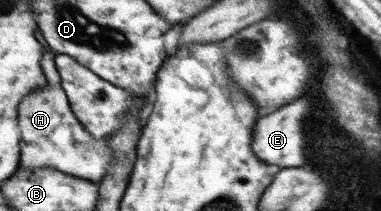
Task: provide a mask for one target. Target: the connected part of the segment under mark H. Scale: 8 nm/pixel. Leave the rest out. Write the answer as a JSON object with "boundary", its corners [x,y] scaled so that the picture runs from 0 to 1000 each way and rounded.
{"boundary":[[[121,227],[110,327],[118,336],[121,379],[129,384],[126,408],[89,427],[52,488],[47,583],[55,626],[55,754],[47,796],[87,806],[123,791],[249,872],[268,867],[294,820],[291,773],[297,782],[304,768],[294,659],[283,649],[247,659],[199,564],[160,408],[144,270],[147,251]]]}

